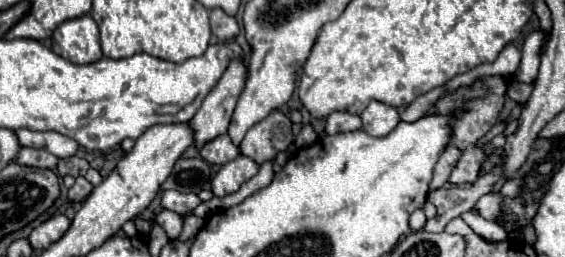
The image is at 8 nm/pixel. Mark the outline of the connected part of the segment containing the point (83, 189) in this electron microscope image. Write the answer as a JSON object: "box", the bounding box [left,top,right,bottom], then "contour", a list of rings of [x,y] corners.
{"box":[68,176,92,204],"contour":[[[78,176],[76,178],[76,184],[68,190],[68,202],[70,204],[76,204],[76,202],[82,202],[90,192],[92,192],[92,184],[84,178],[84,176]]]}

